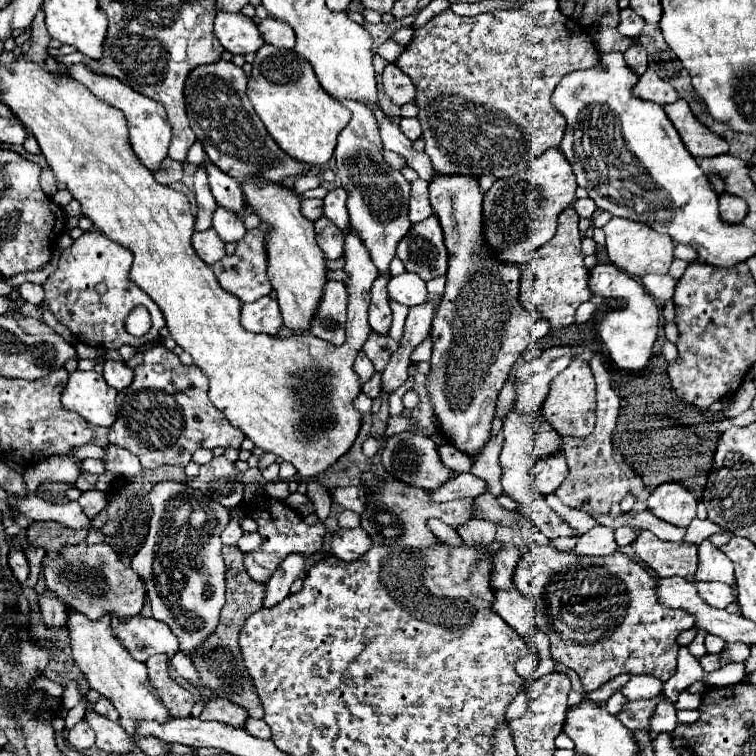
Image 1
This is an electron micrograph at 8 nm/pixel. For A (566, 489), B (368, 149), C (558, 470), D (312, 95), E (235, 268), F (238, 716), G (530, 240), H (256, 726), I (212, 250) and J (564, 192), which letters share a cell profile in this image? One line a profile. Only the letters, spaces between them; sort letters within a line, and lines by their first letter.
A
B
C
D
E
F
G J
H
I

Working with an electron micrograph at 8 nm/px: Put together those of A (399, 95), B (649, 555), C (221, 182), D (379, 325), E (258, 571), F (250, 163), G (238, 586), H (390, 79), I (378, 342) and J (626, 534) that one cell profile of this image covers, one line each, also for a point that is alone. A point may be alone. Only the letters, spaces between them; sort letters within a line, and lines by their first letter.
A H
B
C
D
E
F
G
I
J

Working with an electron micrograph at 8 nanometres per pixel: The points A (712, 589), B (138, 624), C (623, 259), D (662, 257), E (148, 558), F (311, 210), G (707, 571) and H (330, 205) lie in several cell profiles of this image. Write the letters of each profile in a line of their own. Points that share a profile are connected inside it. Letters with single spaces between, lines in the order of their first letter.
A
B
C D
E
F
G
H

